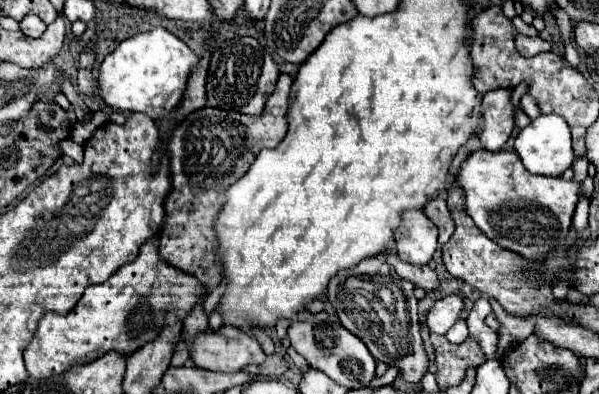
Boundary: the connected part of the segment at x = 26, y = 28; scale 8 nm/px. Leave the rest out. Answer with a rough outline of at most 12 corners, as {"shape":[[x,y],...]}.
{"shape":[[26,16],[20,28],[26,36],[38,38],[46,24],[36,16]]}

